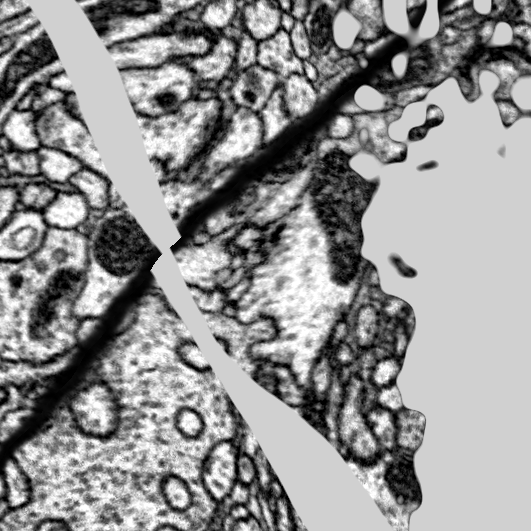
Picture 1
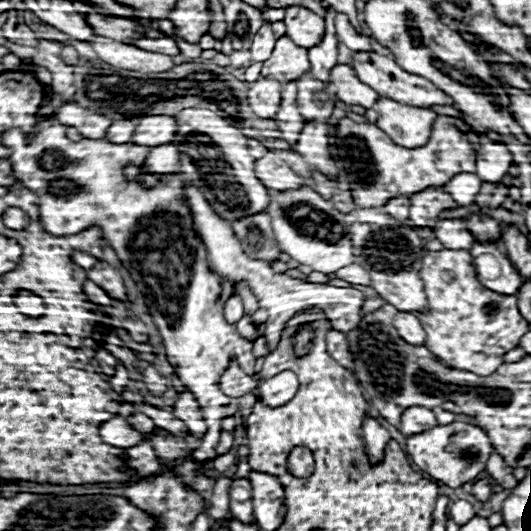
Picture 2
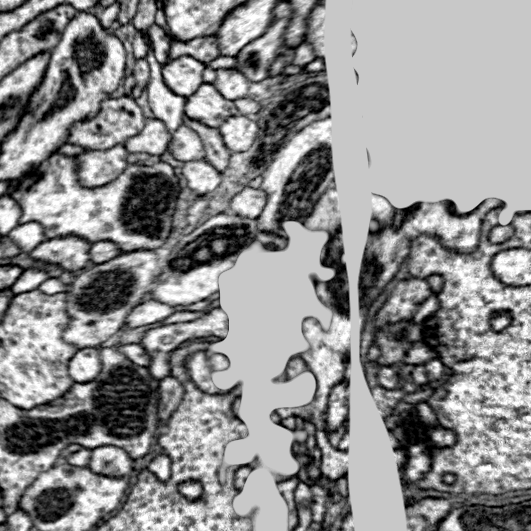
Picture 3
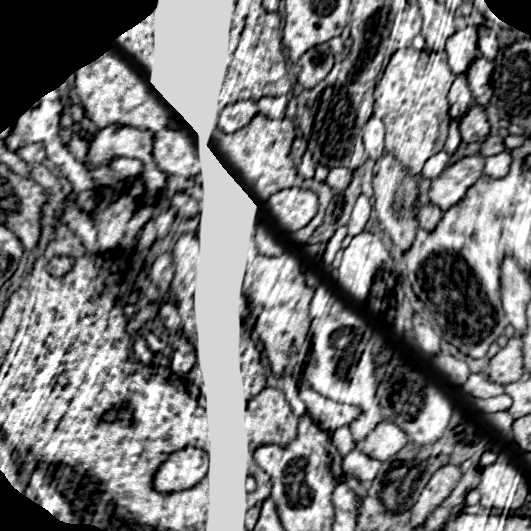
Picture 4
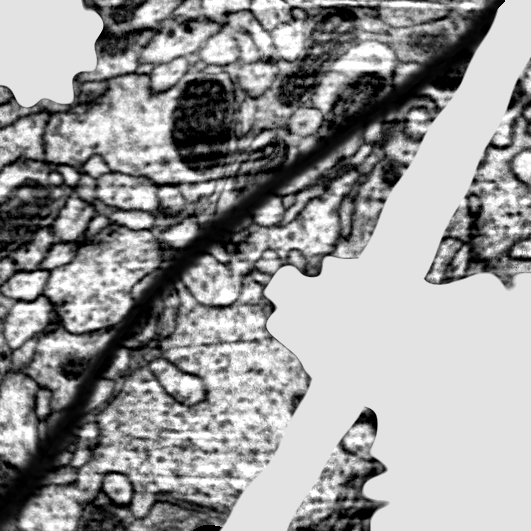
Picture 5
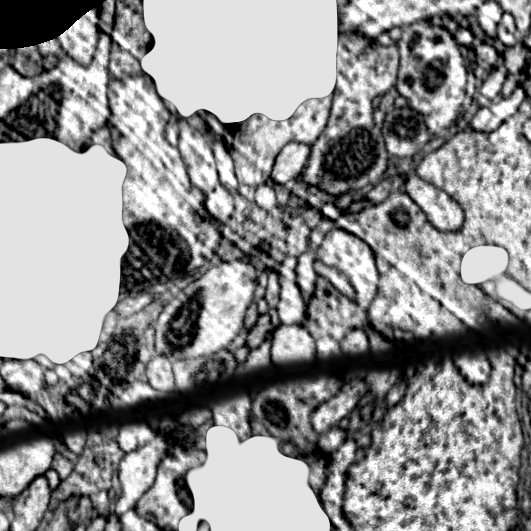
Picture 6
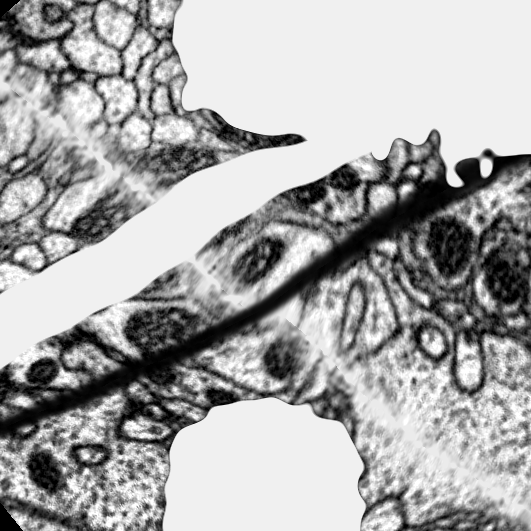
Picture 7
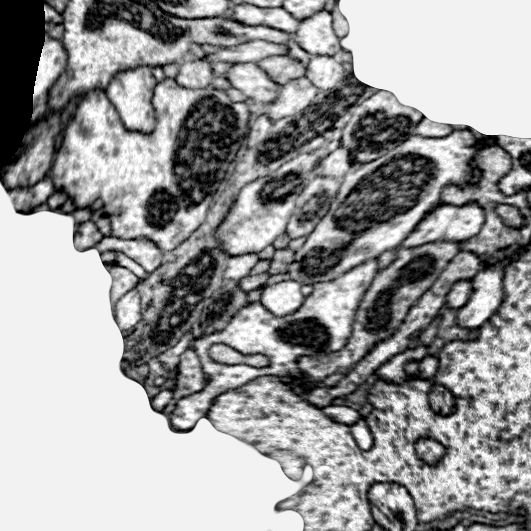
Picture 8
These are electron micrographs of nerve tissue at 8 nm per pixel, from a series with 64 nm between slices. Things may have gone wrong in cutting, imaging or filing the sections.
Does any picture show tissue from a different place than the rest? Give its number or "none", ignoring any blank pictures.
none

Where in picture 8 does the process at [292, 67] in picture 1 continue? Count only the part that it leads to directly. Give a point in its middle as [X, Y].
[319, 37]

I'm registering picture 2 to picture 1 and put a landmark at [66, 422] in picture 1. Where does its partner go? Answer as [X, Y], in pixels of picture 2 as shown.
[396, 459]

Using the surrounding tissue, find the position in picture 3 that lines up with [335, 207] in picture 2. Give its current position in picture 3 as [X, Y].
[181, 239]

